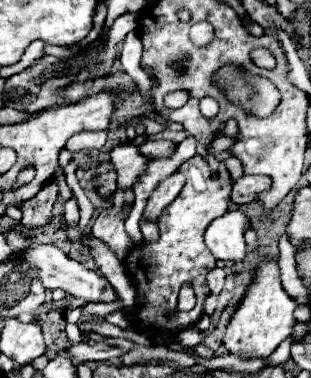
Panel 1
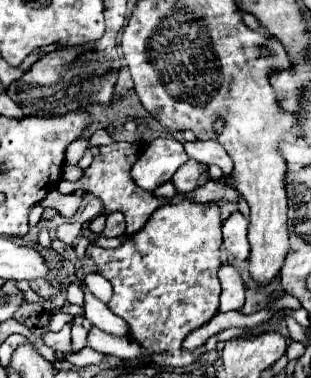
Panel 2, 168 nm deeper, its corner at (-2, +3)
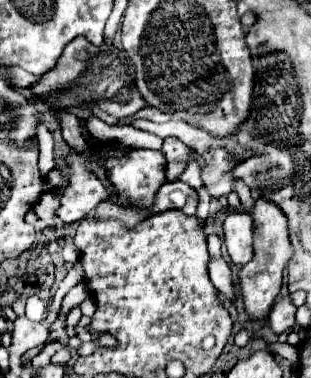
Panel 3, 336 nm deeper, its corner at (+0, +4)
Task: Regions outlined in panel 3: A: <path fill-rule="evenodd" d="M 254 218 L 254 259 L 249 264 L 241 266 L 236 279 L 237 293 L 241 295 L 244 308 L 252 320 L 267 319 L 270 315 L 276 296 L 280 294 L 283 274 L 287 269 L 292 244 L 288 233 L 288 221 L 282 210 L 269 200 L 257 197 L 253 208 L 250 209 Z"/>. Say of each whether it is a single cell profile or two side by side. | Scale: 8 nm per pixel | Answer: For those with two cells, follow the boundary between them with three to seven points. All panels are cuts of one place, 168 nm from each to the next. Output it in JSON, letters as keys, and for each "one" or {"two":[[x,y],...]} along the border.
{"A":"one"}

